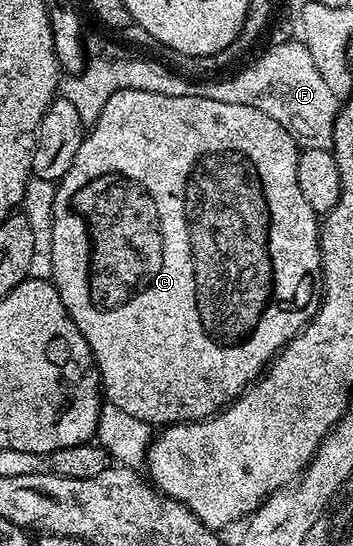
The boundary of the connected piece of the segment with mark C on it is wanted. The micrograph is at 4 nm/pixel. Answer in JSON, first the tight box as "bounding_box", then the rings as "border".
{"bounding_box":[52,91,324,427],"border":[[[118,91],[106,99],[106,107],[102,107],[102,115],[98,115],[98,123],[87,130],[82,147],[78,147],[78,155],[74,155],[74,163],[70,171],[56,185],[54,195],[54,227],[52,228],[52,254],[54,255],[54,271],[52,284],[55,285],[70,319],[82,331],[86,343],[96,360],[96,370],[100,372],[100,384],[107,404],[118,407],[118,411],[126,411],[126,415],[134,415],[134,419],[142,419],[142,423],[153,427],[170,425],[186,425],[190,421],[205,421],[215,417],[221,409],[232,404],[241,393],[253,384],[267,370],[271,360],[312,320],[322,300],[324,284],[324,268],[320,262],[320,227],[317,213],[306,203],[301,189],[298,187],[298,159],[301,148],[294,143],[290,131],[278,123],[266,111],[258,111],[254,107],[242,107],[242,103],[218,103],[218,99],[198,99],[194,95],[158,95],[154,91]]]}

